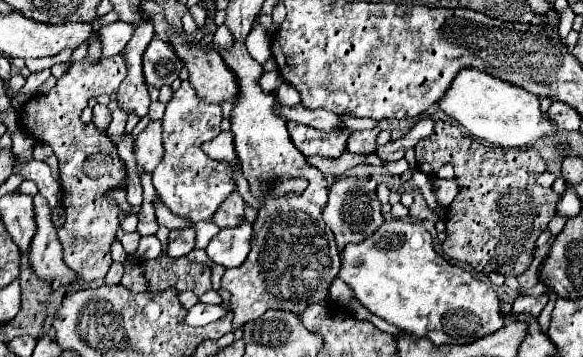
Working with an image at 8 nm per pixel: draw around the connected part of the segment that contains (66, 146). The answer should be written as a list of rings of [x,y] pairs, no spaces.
[[[122,54],[114,58],[102,58],[98,64],[90,64],[86,60],[76,62],[48,94],[32,96],[20,112],[22,128],[36,140],[50,144],[58,158],[60,184],[64,190],[62,202],[66,208],[66,222],[62,228],[58,228],[58,240],[64,248],[64,264],[86,282],[104,278],[112,266],[110,244],[120,228],[120,208],[104,194],[110,188],[122,186],[126,178],[126,166],[118,156],[116,144],[104,132],[98,132],[94,124],[82,124],[82,90],[118,90],[124,76],[126,62]]]

